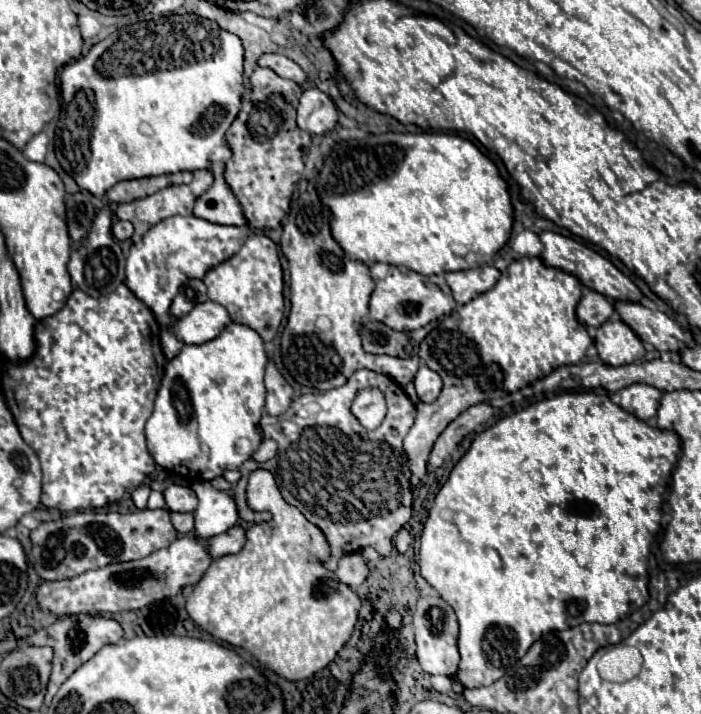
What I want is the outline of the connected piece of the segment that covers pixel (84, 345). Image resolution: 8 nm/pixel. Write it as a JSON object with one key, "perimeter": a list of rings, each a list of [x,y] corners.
{"perimeter":[[[124,284],[118,286],[112,294],[102,296],[102,298],[92,298],[84,294],[82,290],[72,290],[62,310],[58,310],[54,316],[48,316],[46,320],[36,322],[34,334],[36,334],[38,348],[32,359],[22,364],[12,364],[12,362],[2,360],[2,390],[4,390],[6,404],[10,412],[14,414],[14,420],[18,424],[22,438],[32,446],[32,450],[36,452],[40,460],[42,476],[44,476],[42,478],[42,504],[46,508],[58,508],[62,512],[76,512],[76,510],[86,510],[86,508],[102,508],[108,502],[120,500],[126,490],[138,488],[146,480],[146,476],[150,476],[156,470],[156,462],[146,448],[146,436],[144,436],[144,424],[154,410],[154,398],[156,398],[156,392],[164,374],[164,366],[166,366],[166,356],[162,354],[162,346],[160,346],[160,326],[156,324],[154,314]]]}

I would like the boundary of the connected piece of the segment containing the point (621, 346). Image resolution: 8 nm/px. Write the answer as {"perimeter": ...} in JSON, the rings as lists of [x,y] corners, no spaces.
{"perimeter":[[[622,320],[604,322],[596,332],[594,346],[600,360],[608,366],[624,366],[626,362],[638,362],[646,354],[642,340]]]}

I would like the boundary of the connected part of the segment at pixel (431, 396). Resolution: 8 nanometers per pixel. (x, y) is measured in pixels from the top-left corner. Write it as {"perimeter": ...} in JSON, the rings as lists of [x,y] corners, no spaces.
{"perimeter":[[[422,364],[418,368],[418,374],[414,376],[414,386],[422,402],[434,402],[442,390],[442,378]]]}

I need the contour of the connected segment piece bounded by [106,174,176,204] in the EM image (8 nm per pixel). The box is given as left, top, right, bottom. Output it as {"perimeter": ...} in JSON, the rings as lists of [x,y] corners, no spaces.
{"perimeter":[[[164,174],[164,176],[152,176],[152,178],[140,178],[140,180],[126,180],[126,182],[118,182],[116,186],[112,186],[106,192],[108,202],[112,204],[122,204],[122,202],[132,202],[138,198],[146,198],[162,188],[168,188],[170,184],[174,184],[172,174]]]}

